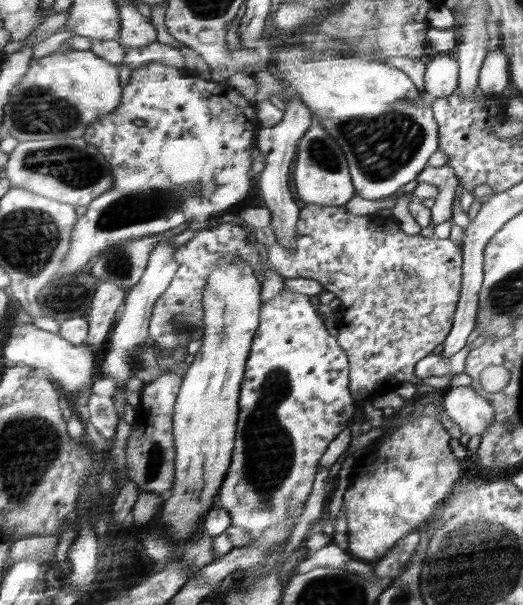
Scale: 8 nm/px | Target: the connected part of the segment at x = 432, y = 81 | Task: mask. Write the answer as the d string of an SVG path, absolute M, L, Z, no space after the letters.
M454 51L430 57L424 74L425 91L436 98L451 95L458 88L458 70Z

